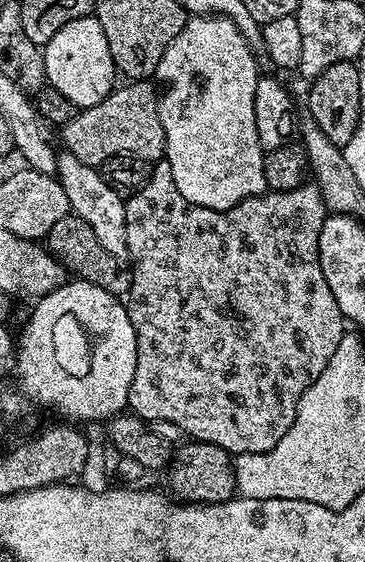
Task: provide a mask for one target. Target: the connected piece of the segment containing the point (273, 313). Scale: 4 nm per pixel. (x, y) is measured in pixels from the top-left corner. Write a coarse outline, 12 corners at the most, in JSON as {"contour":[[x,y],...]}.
{"contour":[[317,184],[125,199],[128,410],[275,449],[347,334]]}

